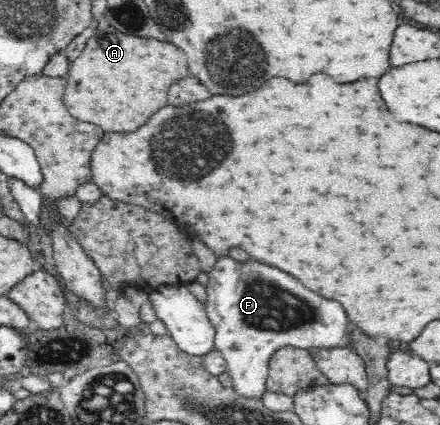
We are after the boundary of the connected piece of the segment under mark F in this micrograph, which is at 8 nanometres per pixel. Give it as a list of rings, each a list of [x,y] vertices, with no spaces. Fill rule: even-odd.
[[[219,258],[208,273],[205,310],[216,328],[215,347],[223,354],[233,387],[239,394],[261,397],[266,388],[267,360],[283,346],[307,350],[348,346],[349,322],[335,300],[311,292],[295,276],[259,260],[229,262]]]

